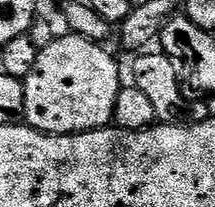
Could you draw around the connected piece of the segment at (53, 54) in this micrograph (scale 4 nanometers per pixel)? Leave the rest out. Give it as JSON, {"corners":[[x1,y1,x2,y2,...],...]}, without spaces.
{"corners":[[59,35,47,48,39,51,36,66,32,66,32,74,28,74,24,81,25,123,38,132,50,132,53,136,72,136,75,132,91,132,107,127,114,119,118,91,124,86,117,62,102,49,105,47,99,41,65,35]]}

